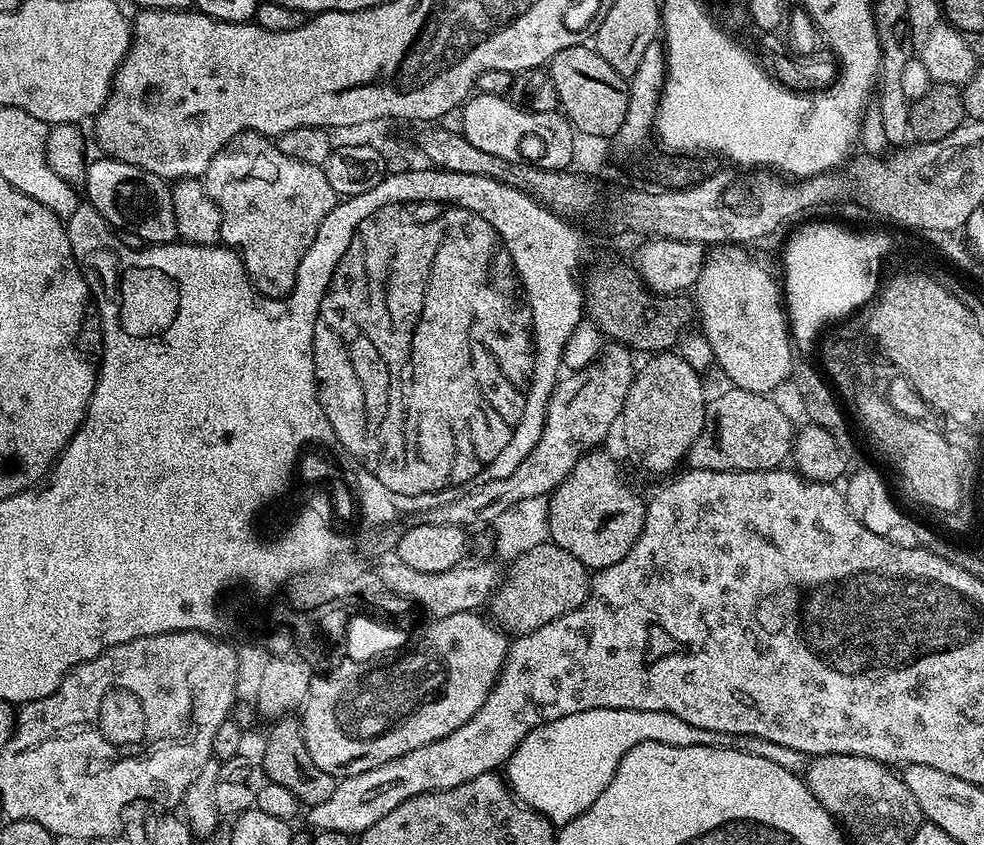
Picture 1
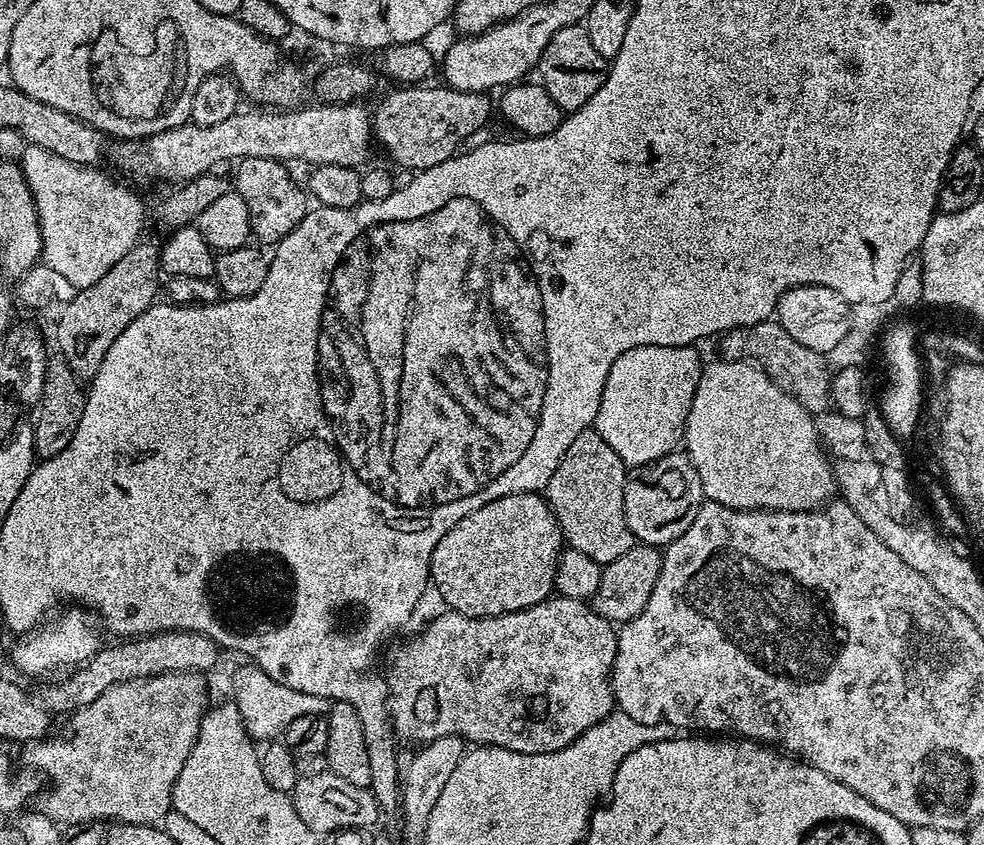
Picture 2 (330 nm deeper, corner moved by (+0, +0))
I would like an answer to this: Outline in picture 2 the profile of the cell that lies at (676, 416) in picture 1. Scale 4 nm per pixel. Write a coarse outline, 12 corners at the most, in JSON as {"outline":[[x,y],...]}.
{"outline":[[683,451],[624,477],[626,526],[667,546],[706,503]]}

